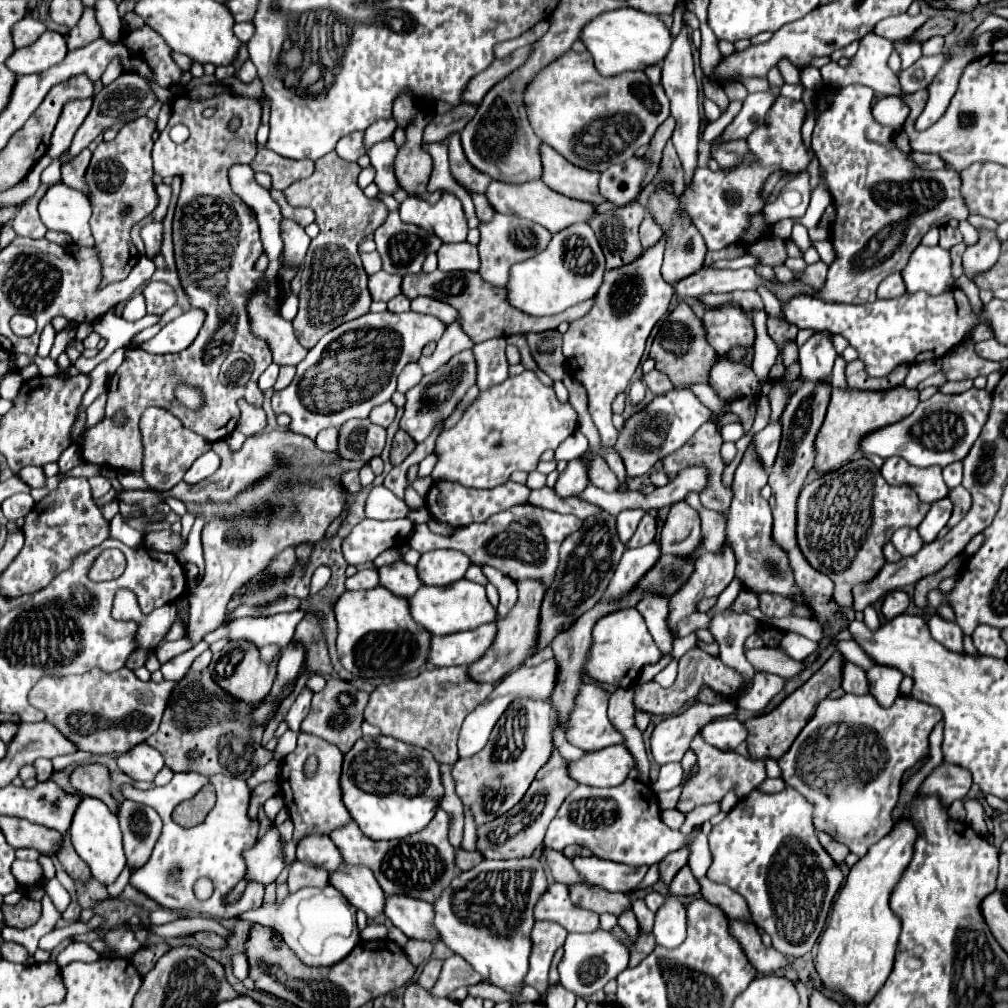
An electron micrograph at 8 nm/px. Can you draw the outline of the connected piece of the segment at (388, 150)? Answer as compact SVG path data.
M382 140L370 148L368 156L370 156L370 164L376 168L376 180L374 182L378 184L378 188L388 196L398 192L400 184L394 176L396 144L392 140Z

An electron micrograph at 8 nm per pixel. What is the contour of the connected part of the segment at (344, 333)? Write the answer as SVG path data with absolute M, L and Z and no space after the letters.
M404 312L404 314L364 314L352 322L344 322L338 328L324 334L318 344L308 352L308 356L298 364L298 372L290 386L284 390L276 390L272 396L272 408L276 414L288 414L292 418L290 430L296 434L304 434L308 438L316 438L316 434L330 426L340 426L350 418L366 418L370 410L386 400L396 390L396 378L408 362L416 362L420 358L420 350L428 342L438 342L446 330L446 324L430 314Z

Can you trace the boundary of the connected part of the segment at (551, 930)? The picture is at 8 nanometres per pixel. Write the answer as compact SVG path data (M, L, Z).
M536 922L532 930L532 956L530 956L530 972L526 976L526 984L534 986L538 992L544 992L548 986L548 968L554 952L564 944L566 930L554 922Z

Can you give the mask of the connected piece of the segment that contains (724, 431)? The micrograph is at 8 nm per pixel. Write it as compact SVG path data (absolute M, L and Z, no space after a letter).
M732 422L732 424L720 426L720 434L722 434L724 442L736 442L744 434L744 430L742 430L740 422Z

